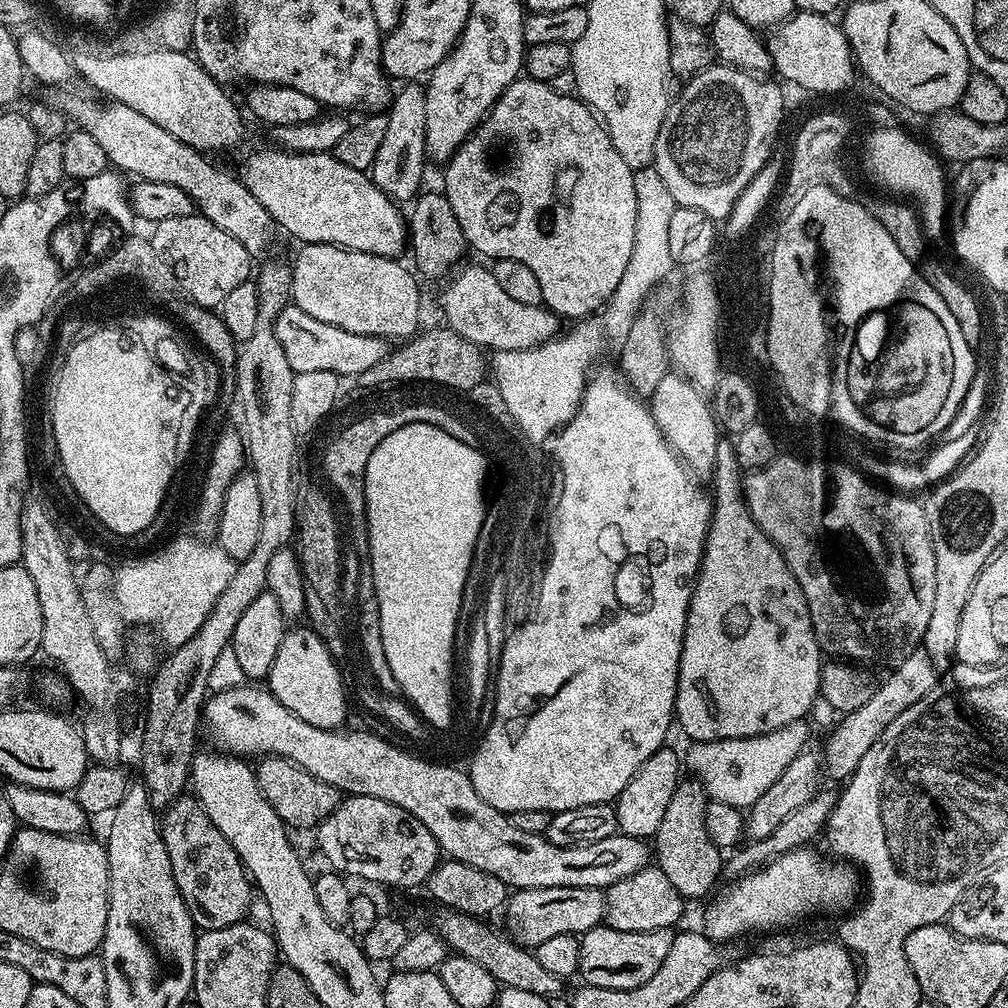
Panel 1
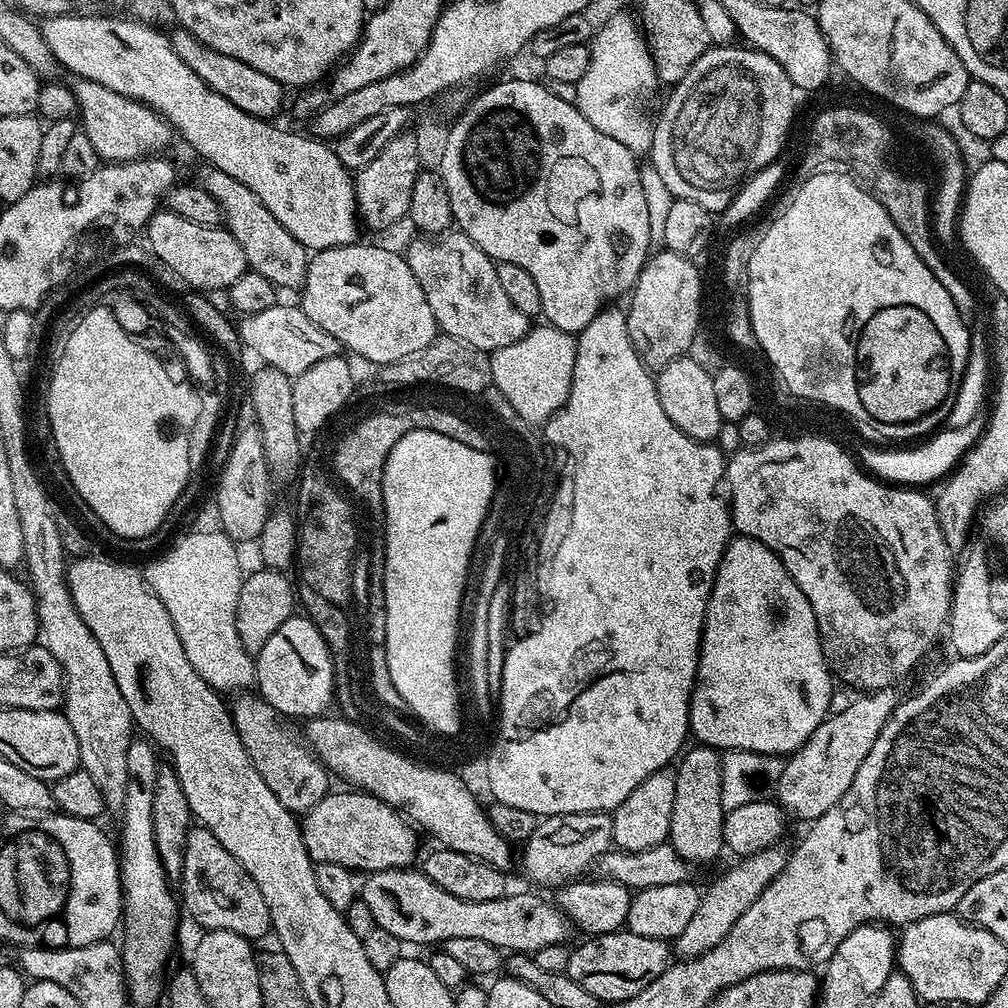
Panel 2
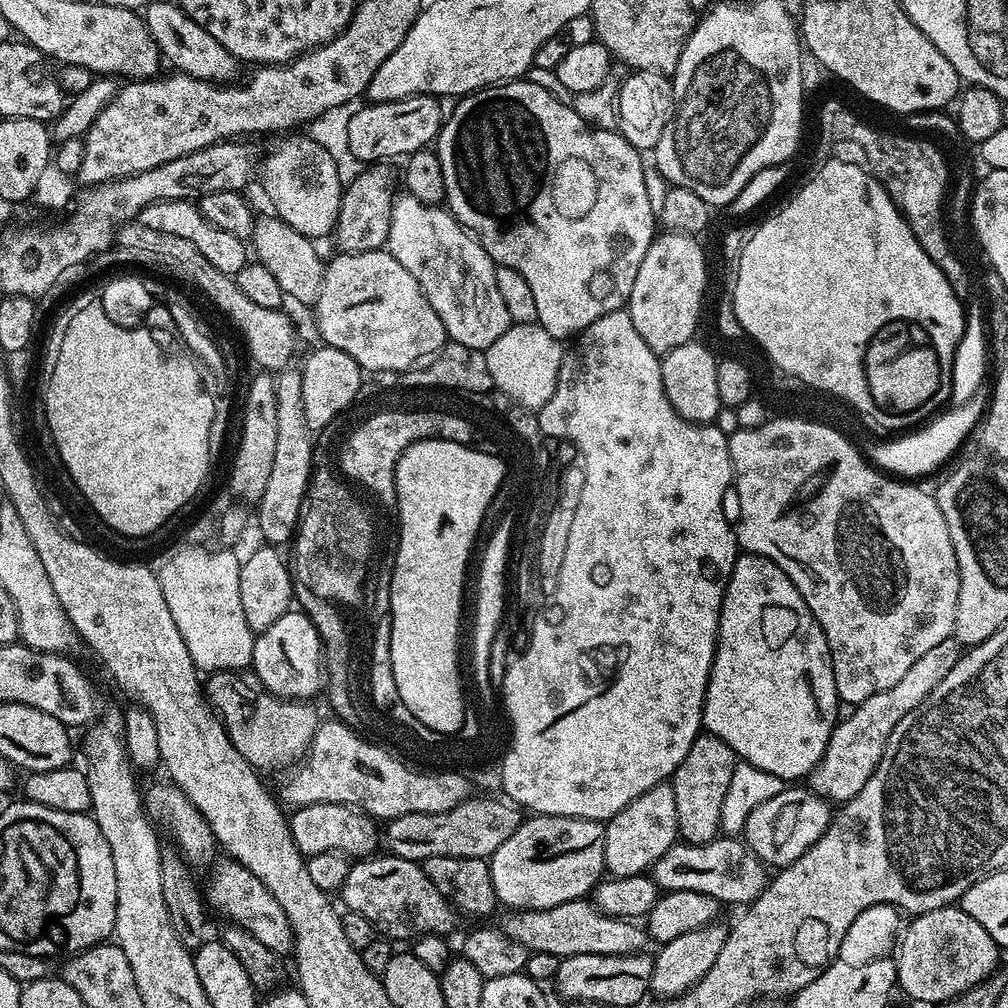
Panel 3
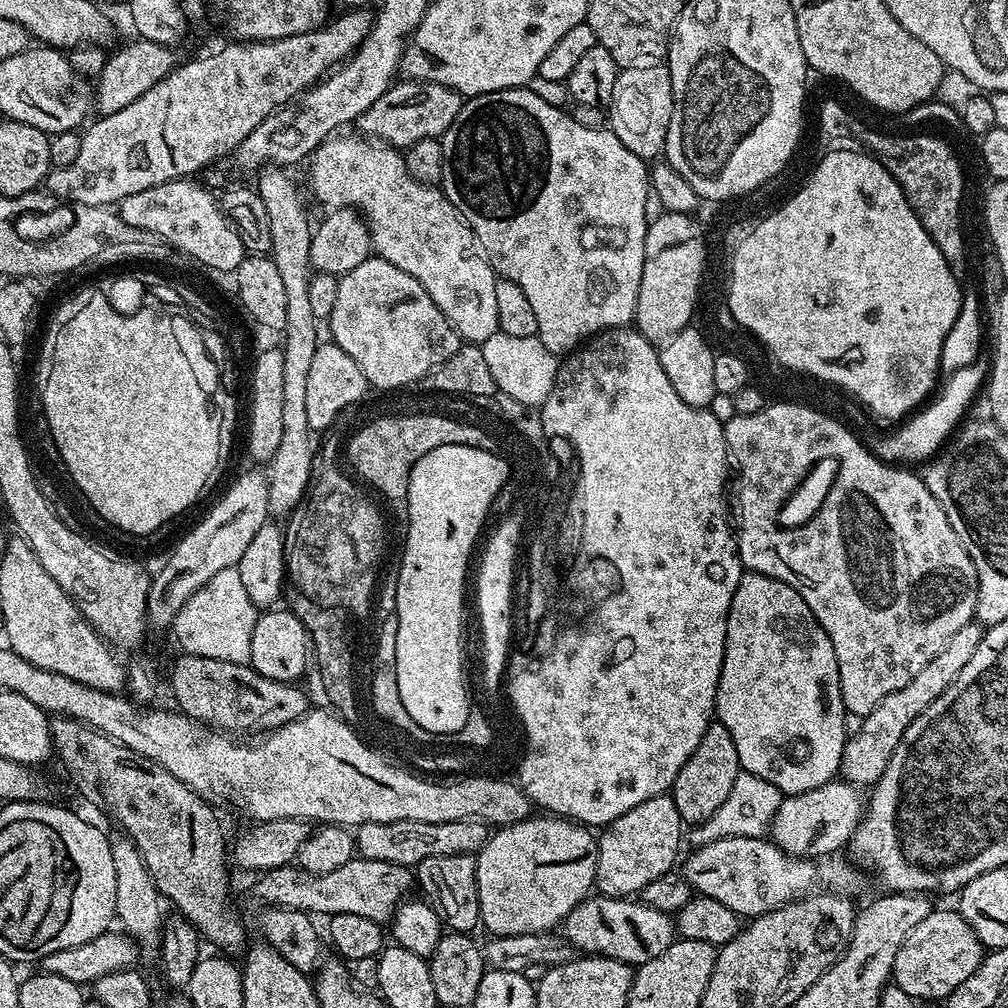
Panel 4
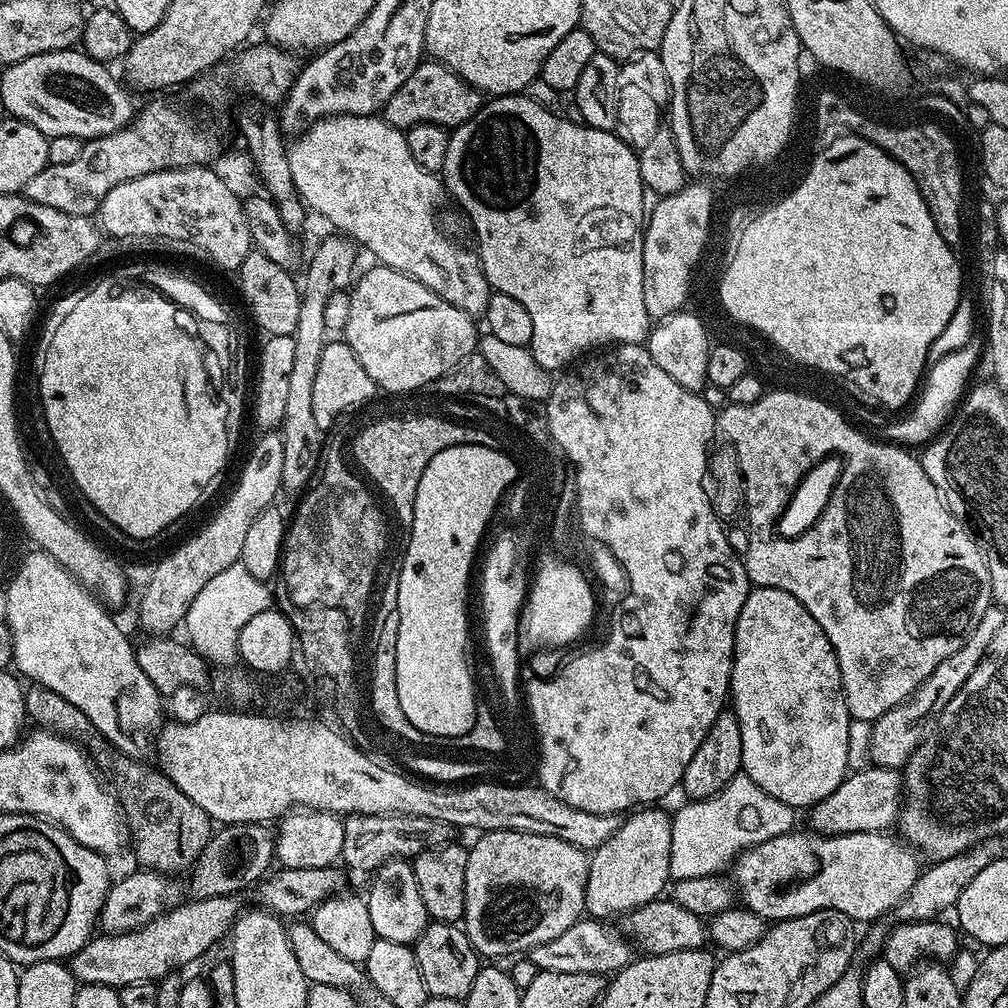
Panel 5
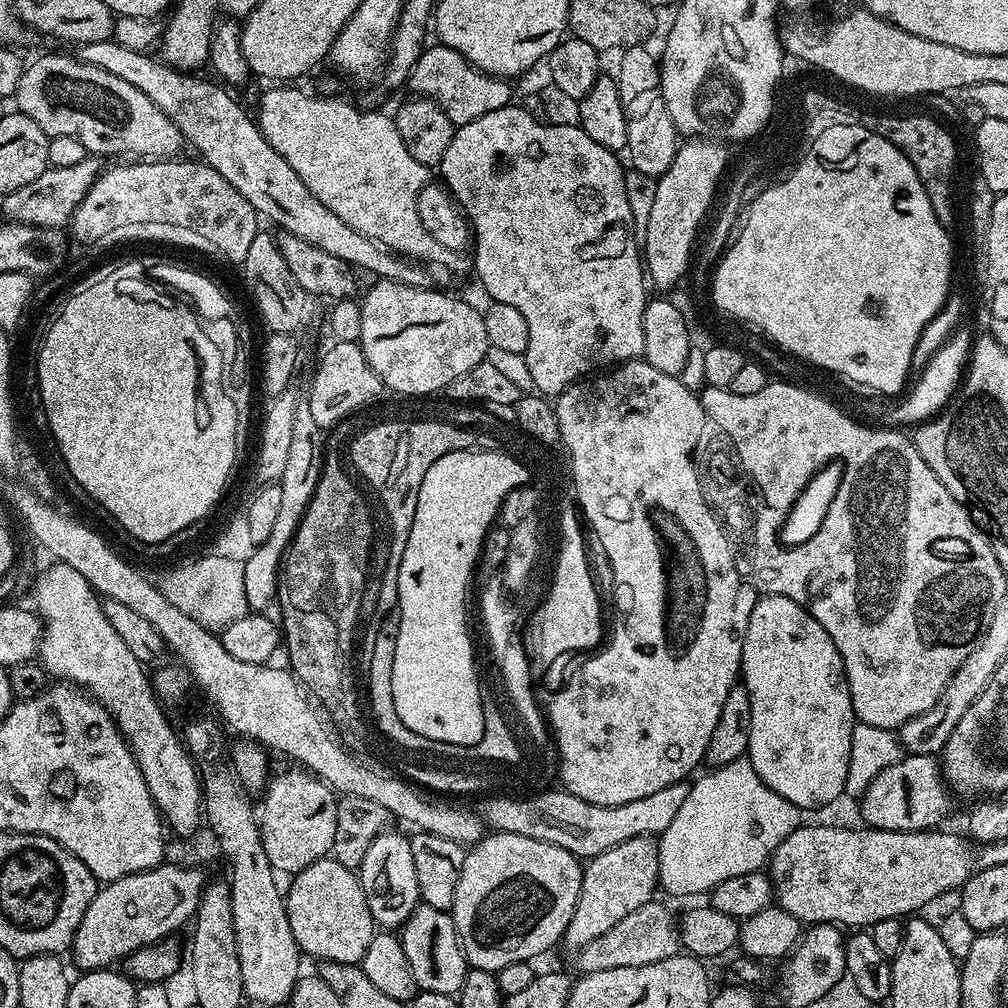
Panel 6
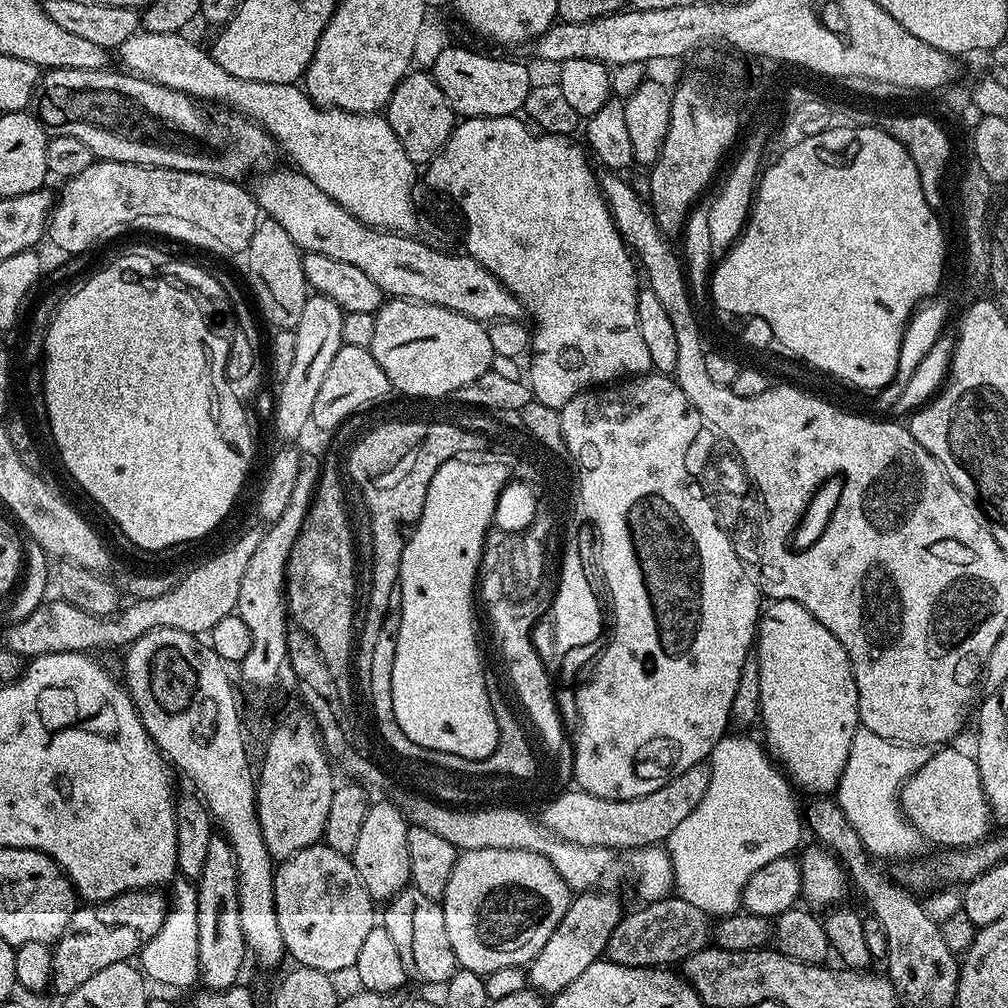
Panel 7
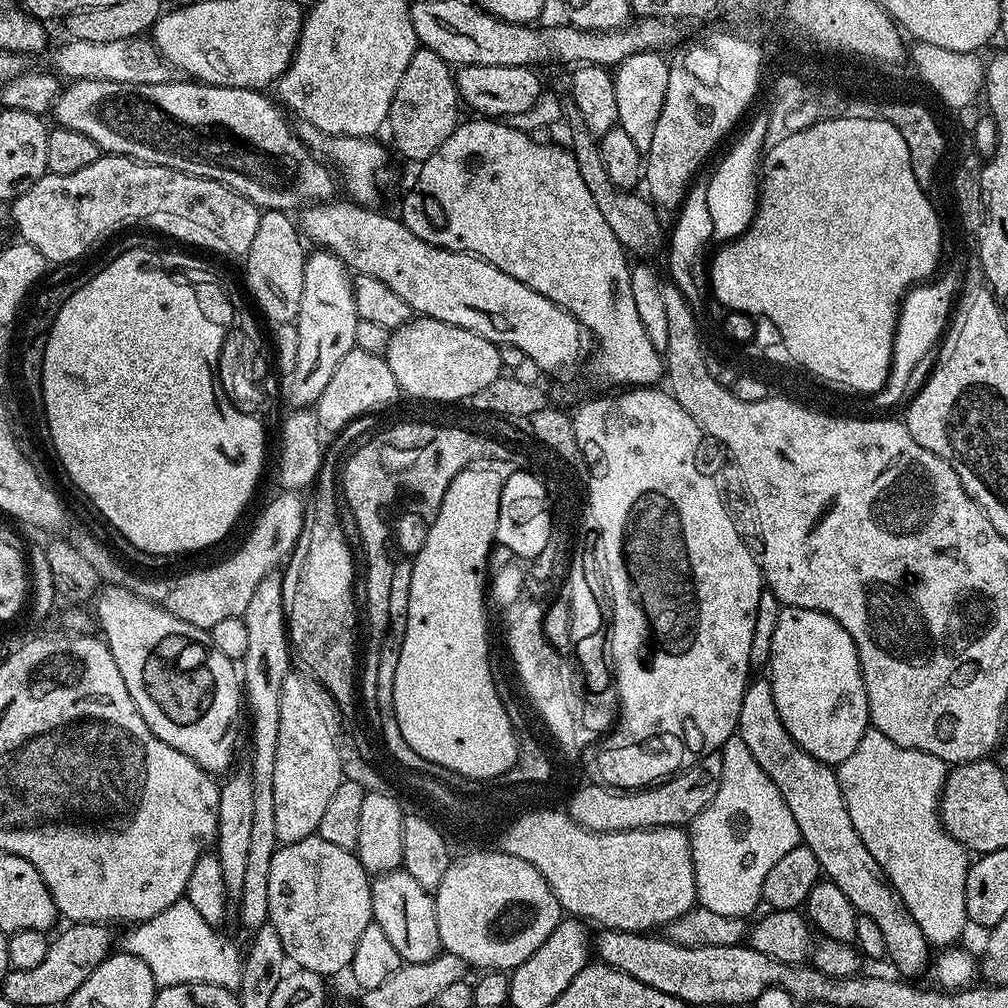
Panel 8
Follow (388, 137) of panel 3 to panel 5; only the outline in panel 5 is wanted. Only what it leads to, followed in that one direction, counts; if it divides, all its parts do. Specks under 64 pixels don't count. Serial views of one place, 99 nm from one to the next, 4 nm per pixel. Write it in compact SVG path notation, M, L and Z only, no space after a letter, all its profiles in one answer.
M422 62L382 109L382 119L401 130L415 124L437 124L449 130L466 123L482 106L482 93L439 62Z

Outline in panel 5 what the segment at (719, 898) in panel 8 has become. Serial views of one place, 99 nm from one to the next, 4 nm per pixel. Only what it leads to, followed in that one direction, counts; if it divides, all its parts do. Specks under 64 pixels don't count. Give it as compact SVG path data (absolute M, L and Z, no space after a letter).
M743 774L734 777L730 783L718 793L717 796L711 796L708 800L688 800L684 802L677 812L671 813L672 829L670 830L670 877L673 881L681 880L682 878L702 878L703 876L715 876L725 871L724 867L731 865L740 853L748 848L758 846L762 842L766 842L770 838L778 838L782 834L793 831L797 813L790 806L786 806L786 802L778 802L778 798L770 798L770 794L766 794L766 790L762 790L762 786L758 786L751 778Z

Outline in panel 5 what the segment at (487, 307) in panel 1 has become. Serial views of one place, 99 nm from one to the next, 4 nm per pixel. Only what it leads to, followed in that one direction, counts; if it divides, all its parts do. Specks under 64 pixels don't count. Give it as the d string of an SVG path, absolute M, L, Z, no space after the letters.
M379 115L327 116L304 129L287 145L290 162L290 178L294 178L296 192L304 201L305 209L317 212L333 224L337 233L351 238L361 249L377 256L379 263L407 276L413 276L422 286L434 290L446 302L458 306L458 310L473 318L483 317L490 289L488 280L475 251L455 244L440 229L436 221L436 203L442 196L442 180L435 172L422 170L406 146L401 129L387 124Z

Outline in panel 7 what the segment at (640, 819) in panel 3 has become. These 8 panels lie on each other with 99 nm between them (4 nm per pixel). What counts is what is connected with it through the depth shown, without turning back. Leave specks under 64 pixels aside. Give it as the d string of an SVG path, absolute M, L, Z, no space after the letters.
M589 890L579 893L569 903L566 914L562 914L562 922L554 926L554 934L546 938L546 946L527 965L528 982L541 994L555 994L566 990L586 966L601 959L607 953L610 934L618 926L622 915L620 900L611 896L608 890Z

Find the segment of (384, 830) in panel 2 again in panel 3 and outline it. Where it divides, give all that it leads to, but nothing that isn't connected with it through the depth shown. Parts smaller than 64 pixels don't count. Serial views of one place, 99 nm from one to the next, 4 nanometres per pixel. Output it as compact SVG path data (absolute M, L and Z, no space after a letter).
M301 804L293 812L296 813L287 817L288 829L294 846L298 846L305 858L323 852L343 852L349 858L367 858L377 851L377 821L347 804Z

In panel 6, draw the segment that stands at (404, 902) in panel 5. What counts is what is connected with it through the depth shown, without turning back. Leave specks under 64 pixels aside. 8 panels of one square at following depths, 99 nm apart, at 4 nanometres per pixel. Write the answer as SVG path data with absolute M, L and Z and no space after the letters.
M383 831L378 838L374 838L374 842L370 842L358 869L362 894L366 894L366 906L370 906L373 920L384 930L399 929L421 903L418 878L414 874L414 854L410 854L410 839L407 835L392 831Z

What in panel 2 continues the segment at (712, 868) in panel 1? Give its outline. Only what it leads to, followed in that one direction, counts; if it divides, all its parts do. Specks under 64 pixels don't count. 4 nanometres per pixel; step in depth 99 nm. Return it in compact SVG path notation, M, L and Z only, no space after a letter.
M695 747L685 756L683 753L674 768L674 814L670 814L667 839L667 843L672 844L680 857L692 866L708 864L719 852L725 851L722 834L726 811L722 806L722 756L715 748Z

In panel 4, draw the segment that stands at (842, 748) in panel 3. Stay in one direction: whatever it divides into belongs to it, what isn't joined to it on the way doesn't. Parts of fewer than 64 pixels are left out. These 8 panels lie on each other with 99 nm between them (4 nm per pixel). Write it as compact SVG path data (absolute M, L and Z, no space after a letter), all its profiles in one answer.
M979 622L962 626L962 630L956 631L950 637L950 642L946 642L946 646L938 650L936 657L926 662L926 666L922 666L922 670L918 670L918 674L914 674L914 678L910 678L910 682L906 682L902 690L886 694L886 698L882 698L882 702L874 706L871 714L864 717L862 730L858 730L856 736L848 736L844 742L842 776L847 783L864 790L876 784L878 778L882 778L882 770L886 770L890 754L894 754L898 742L902 742L906 726L910 726L910 722L914 722L914 718L918 718L918 714L922 714L922 710L926 710L926 706L930 706L934 698L941 696L950 682L954 682L954 678L958 678L962 666L966 666L966 662L970 662L970 657L974 655L974 650L978 650L978 642L982 642L985 631L985 625Z

